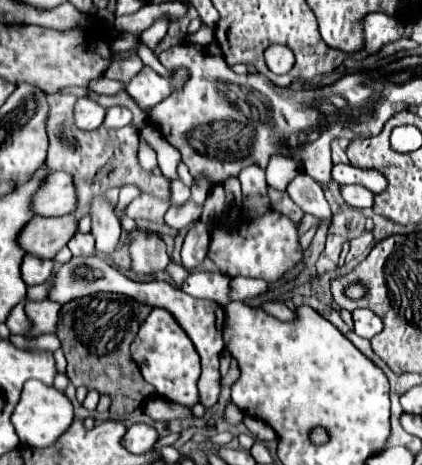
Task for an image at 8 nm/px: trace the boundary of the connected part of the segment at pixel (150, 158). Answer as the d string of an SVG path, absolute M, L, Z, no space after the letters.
M140 139L140 165L146 171L154 171L158 167L156 153L154 153L154 149L150 149L150 145L144 139Z

